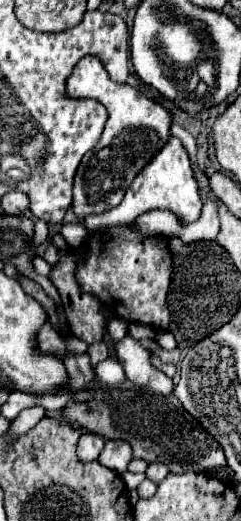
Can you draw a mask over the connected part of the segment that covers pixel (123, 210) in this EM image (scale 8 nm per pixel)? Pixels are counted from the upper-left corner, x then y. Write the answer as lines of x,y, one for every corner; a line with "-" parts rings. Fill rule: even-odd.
171,136
169,142
157,154
157,158
153,158
149,162
149,166
145,166
141,170
141,174
137,174
137,178
133,180
133,184
125,192
123,202
117,208
111,208
103,214
89,216
85,220
85,226
89,230
101,230
105,226
131,224
137,216
141,216
143,212
151,212
151,210
169,210
177,216
177,220
183,226
187,226
187,224
199,220
201,206
203,206
203,202
201,202
199,190
197,190
197,182
193,178
187,150
181,146
181,142
177,138

